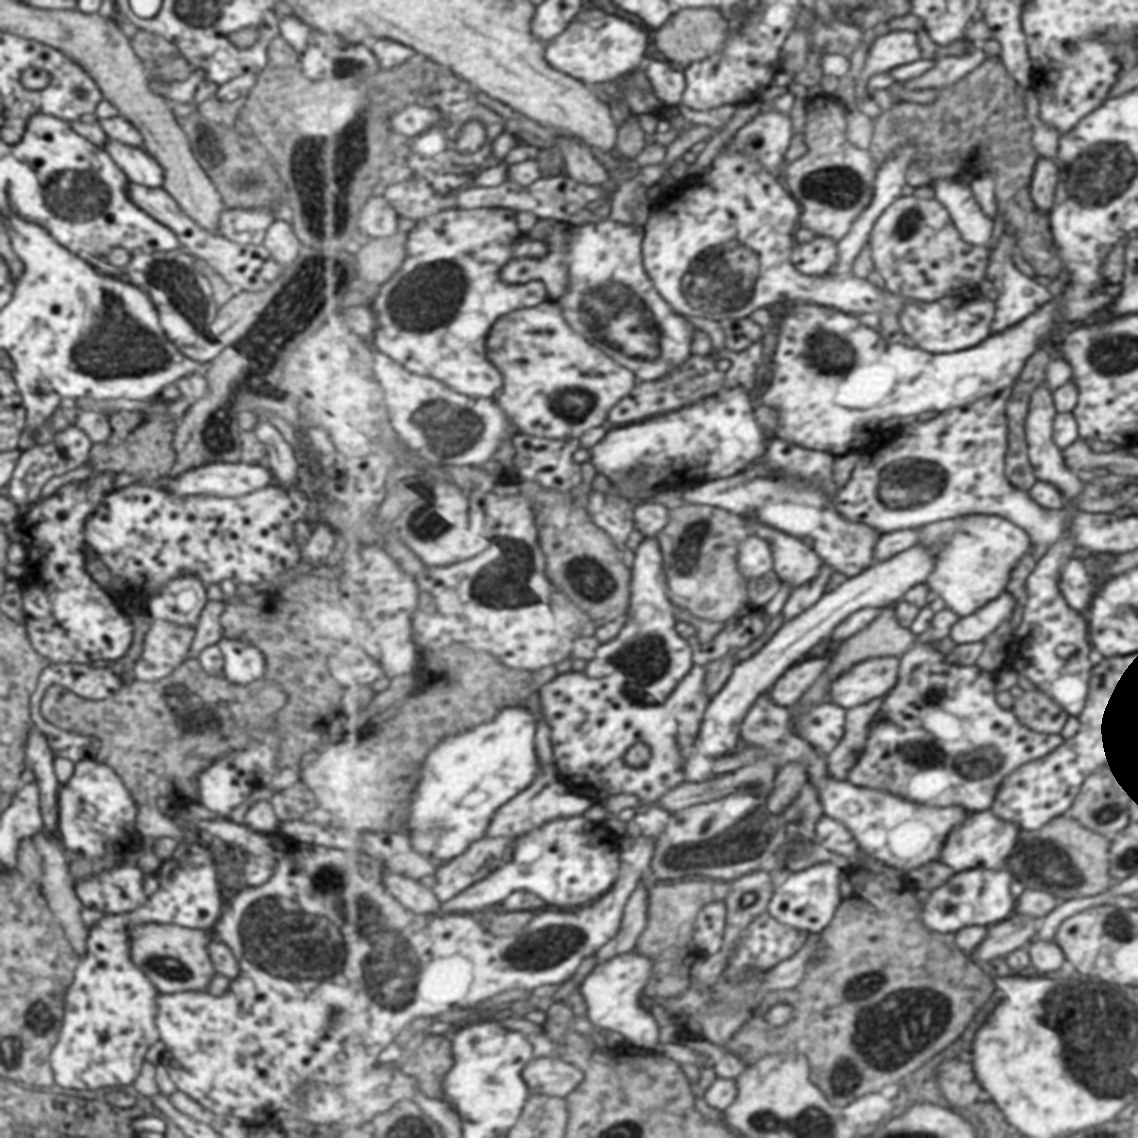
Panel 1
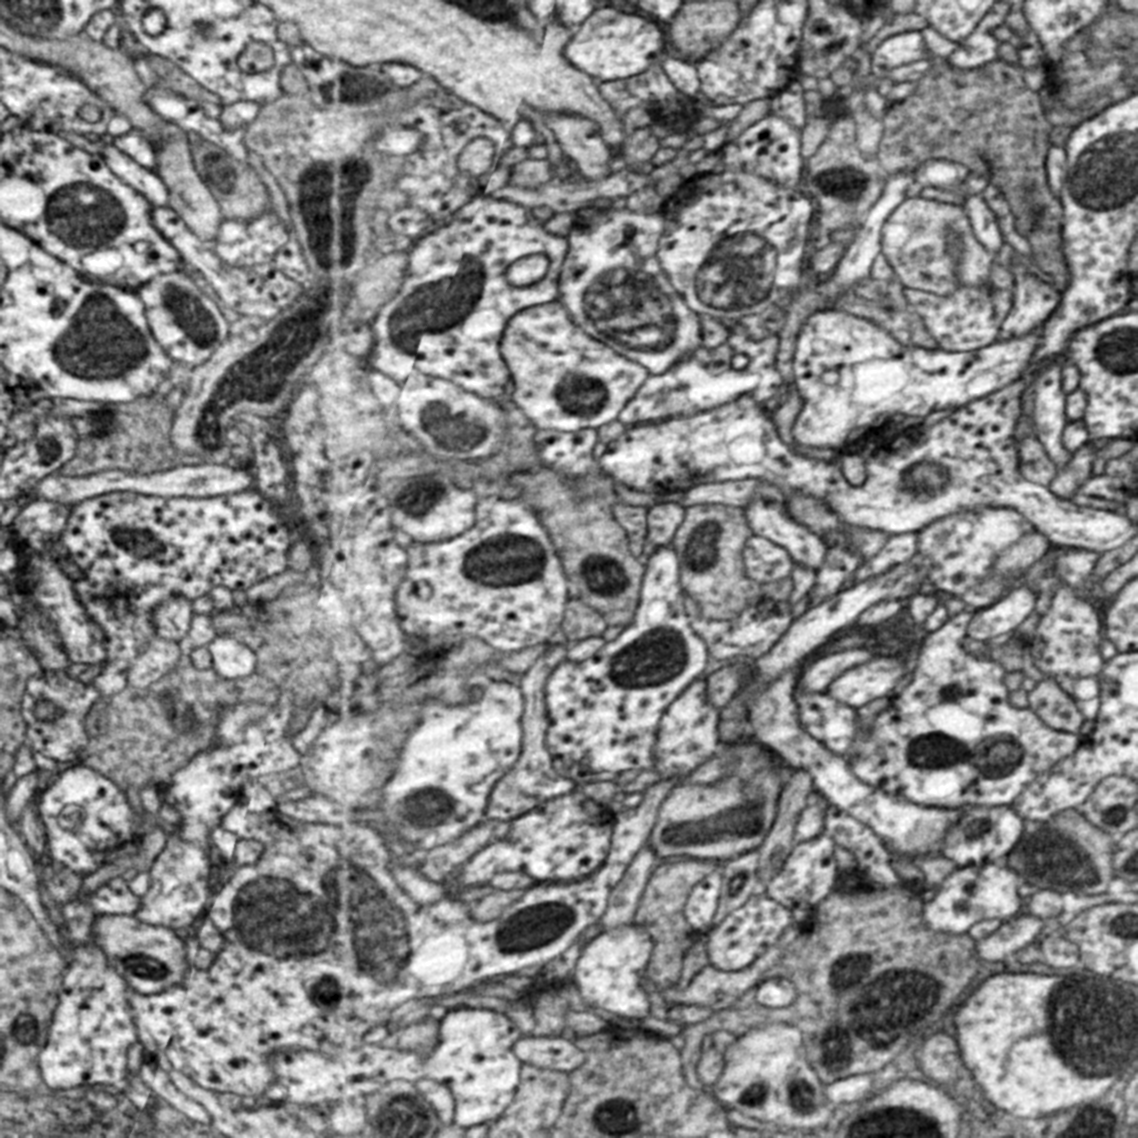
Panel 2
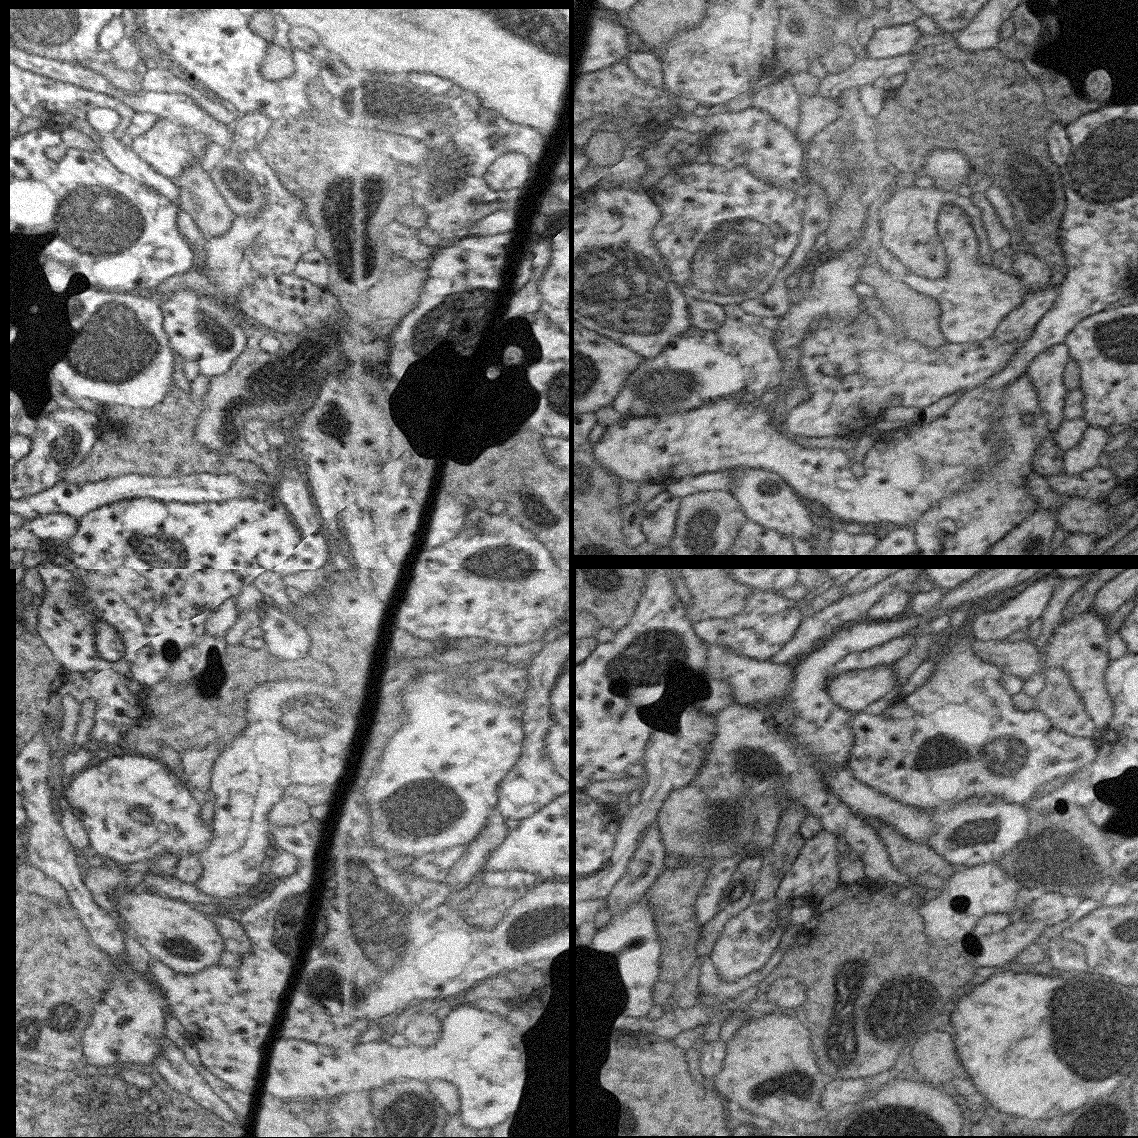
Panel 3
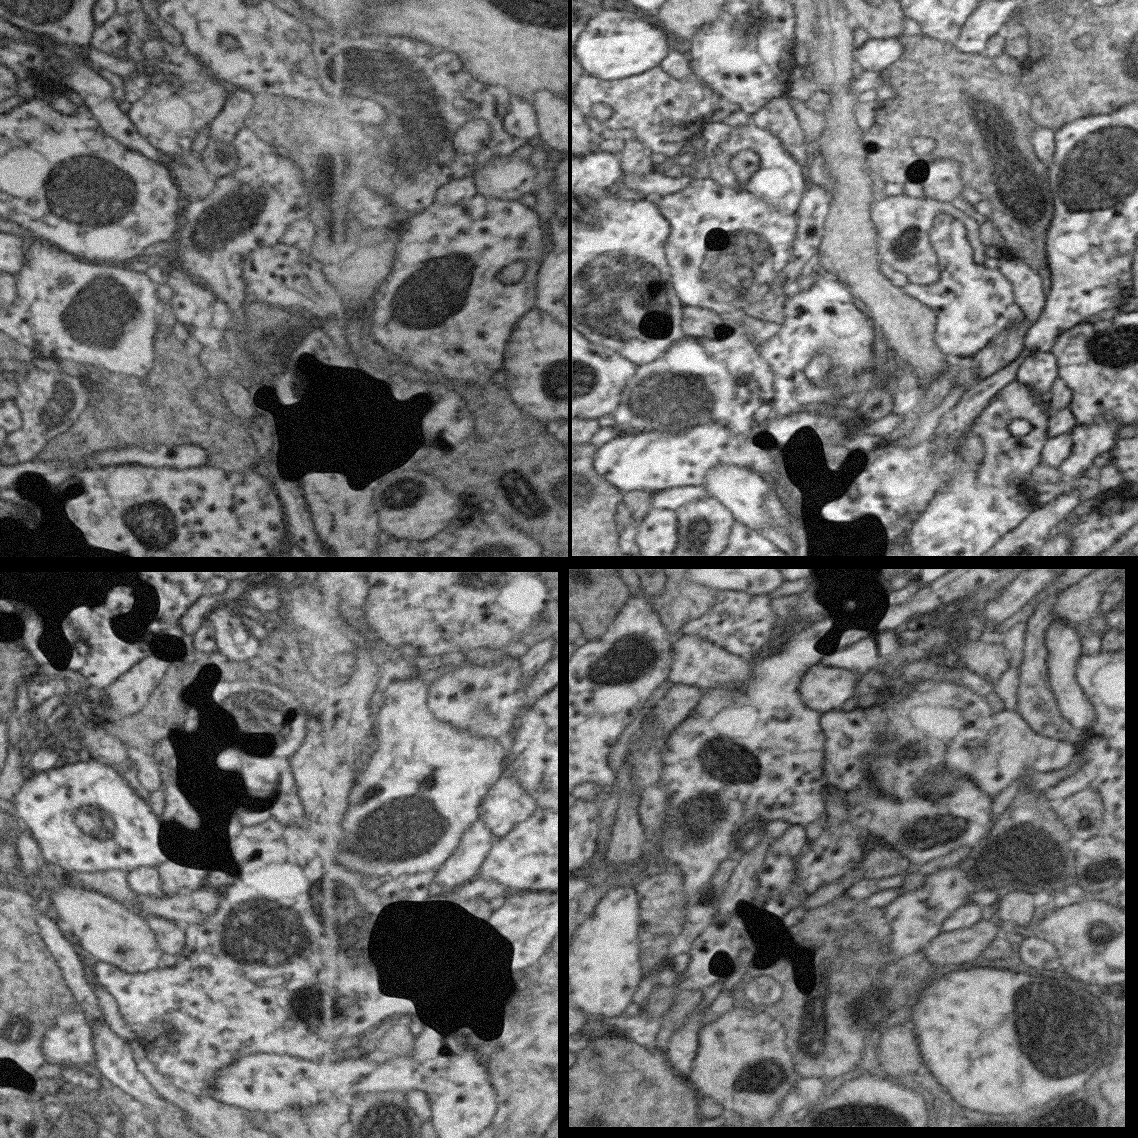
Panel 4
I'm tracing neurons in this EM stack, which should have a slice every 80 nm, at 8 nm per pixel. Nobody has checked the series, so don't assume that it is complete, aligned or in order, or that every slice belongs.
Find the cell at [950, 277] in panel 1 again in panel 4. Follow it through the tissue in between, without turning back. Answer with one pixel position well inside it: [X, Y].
[904, 224]

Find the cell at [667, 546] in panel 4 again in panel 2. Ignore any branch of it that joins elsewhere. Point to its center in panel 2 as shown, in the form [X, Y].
[664, 518]

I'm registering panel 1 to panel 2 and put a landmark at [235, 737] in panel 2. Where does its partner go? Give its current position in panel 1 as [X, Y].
[250, 734]

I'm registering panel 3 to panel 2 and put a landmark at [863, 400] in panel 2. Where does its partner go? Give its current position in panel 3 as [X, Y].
[865, 389]

